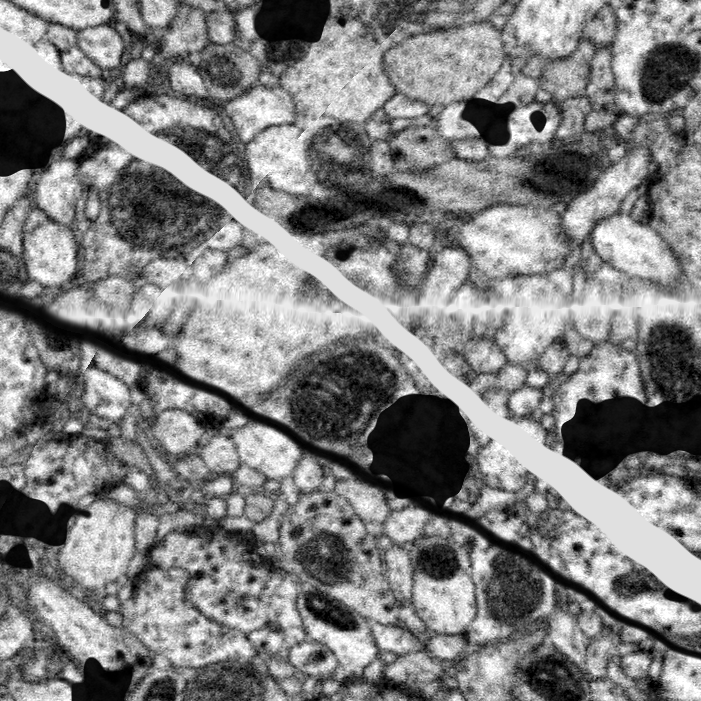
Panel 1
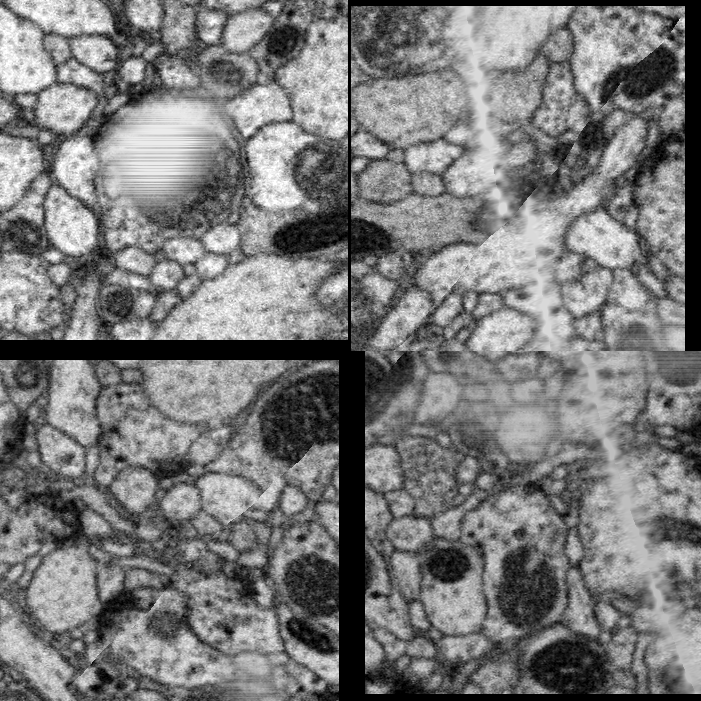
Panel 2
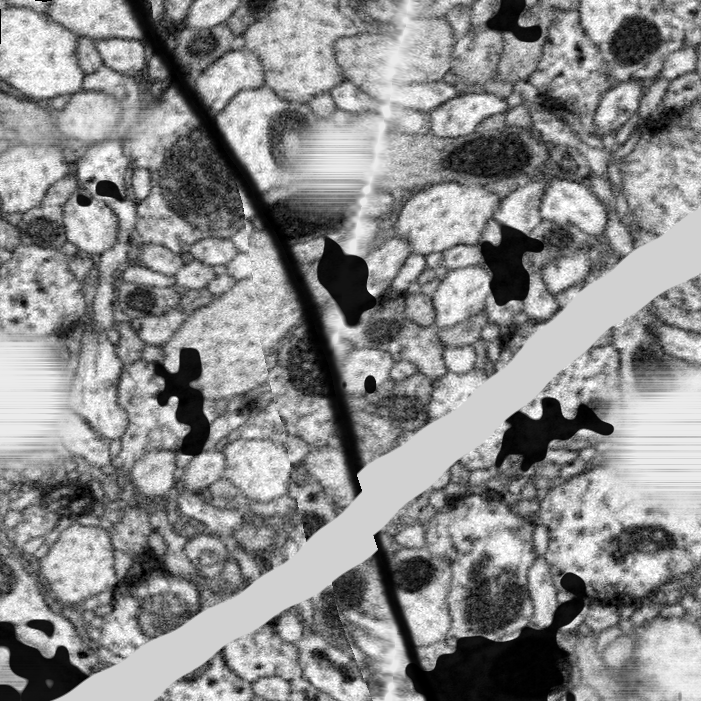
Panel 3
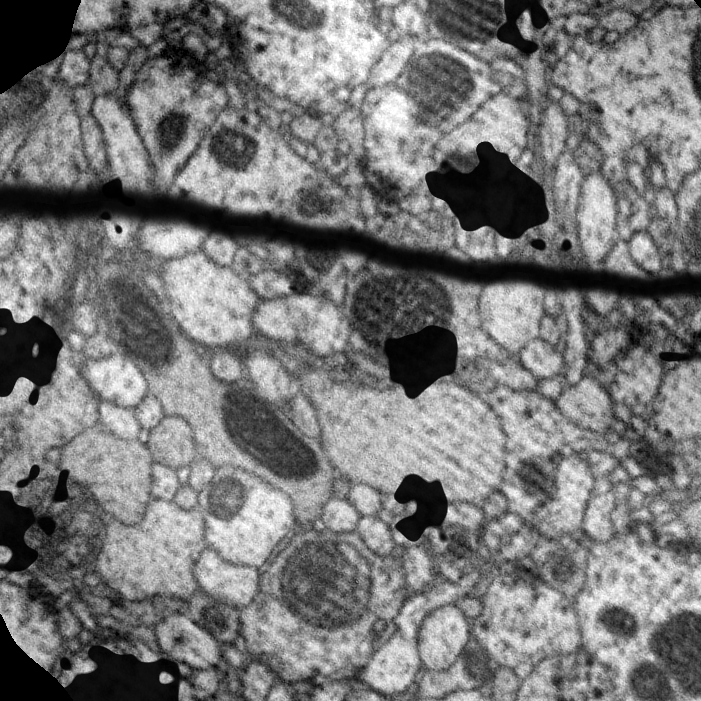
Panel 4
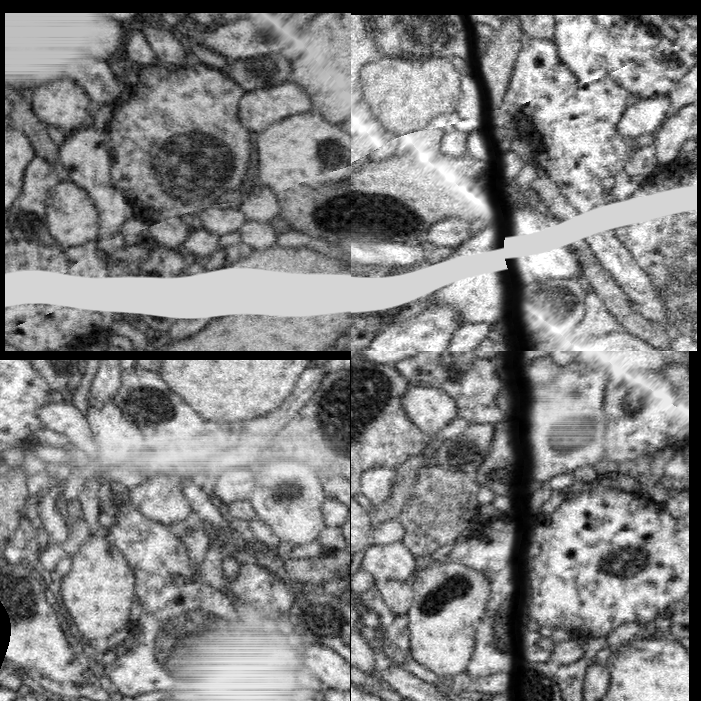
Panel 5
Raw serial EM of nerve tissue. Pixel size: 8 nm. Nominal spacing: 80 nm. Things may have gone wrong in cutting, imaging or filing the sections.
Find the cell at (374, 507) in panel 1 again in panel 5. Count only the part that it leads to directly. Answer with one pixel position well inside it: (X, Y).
(355, 531)

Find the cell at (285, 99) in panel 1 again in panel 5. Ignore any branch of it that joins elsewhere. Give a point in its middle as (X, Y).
(263, 108)

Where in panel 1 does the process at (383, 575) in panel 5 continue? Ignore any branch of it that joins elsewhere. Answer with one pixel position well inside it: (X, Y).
(405, 526)

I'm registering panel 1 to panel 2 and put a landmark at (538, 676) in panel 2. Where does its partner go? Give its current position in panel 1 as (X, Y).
(518, 682)

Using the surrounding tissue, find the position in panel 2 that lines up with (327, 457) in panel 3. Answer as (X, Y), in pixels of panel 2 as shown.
(326, 508)

